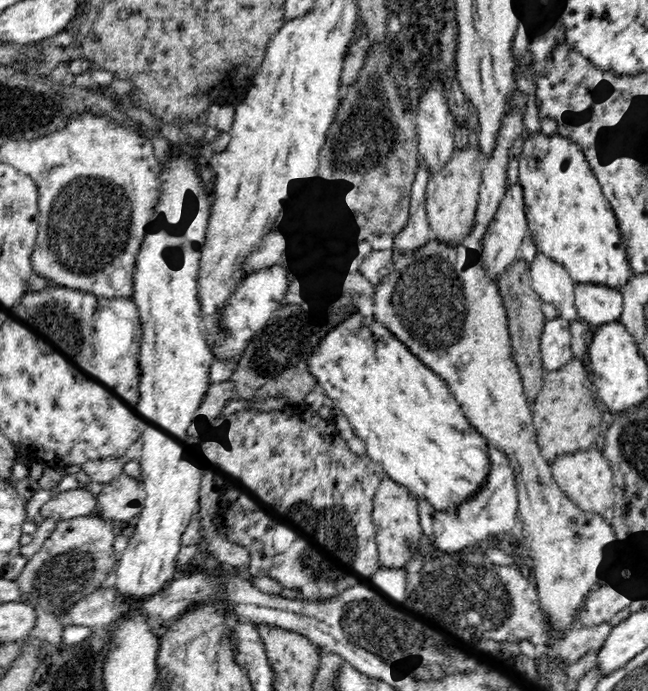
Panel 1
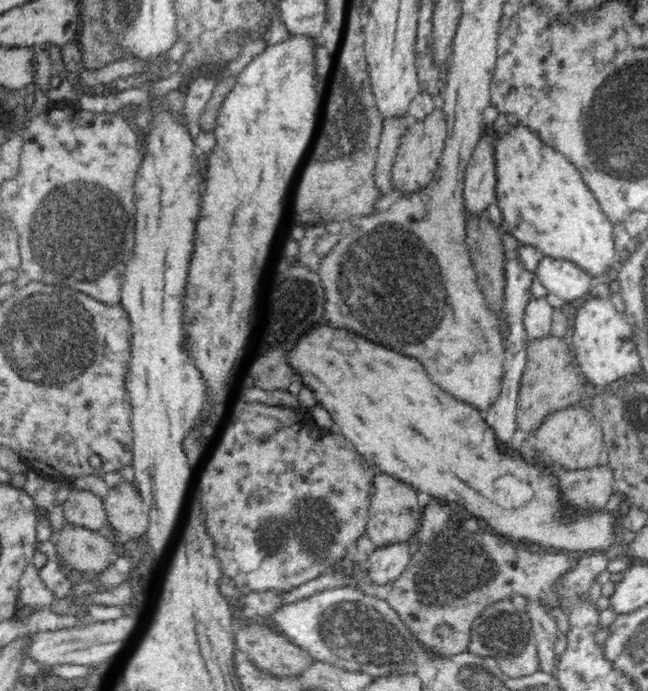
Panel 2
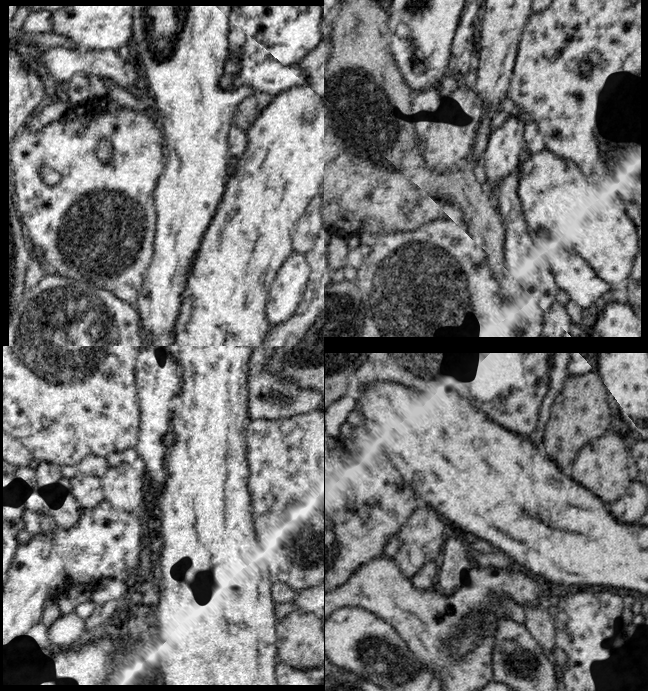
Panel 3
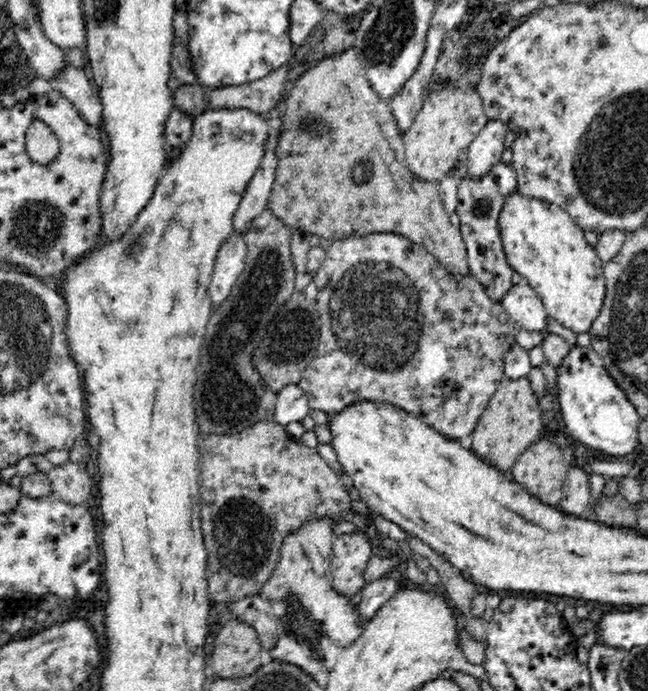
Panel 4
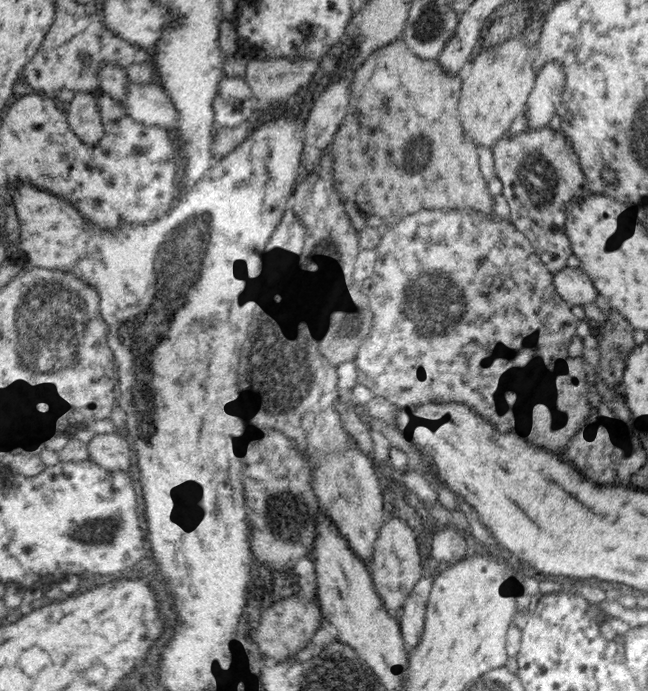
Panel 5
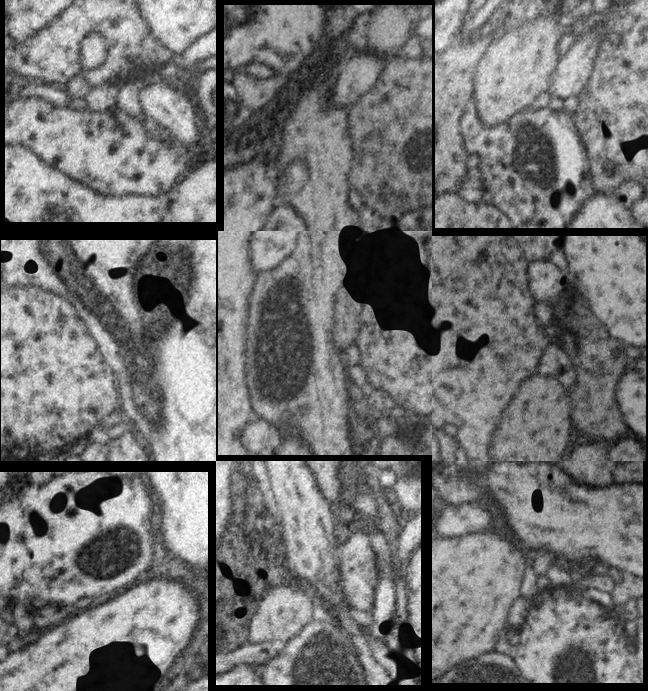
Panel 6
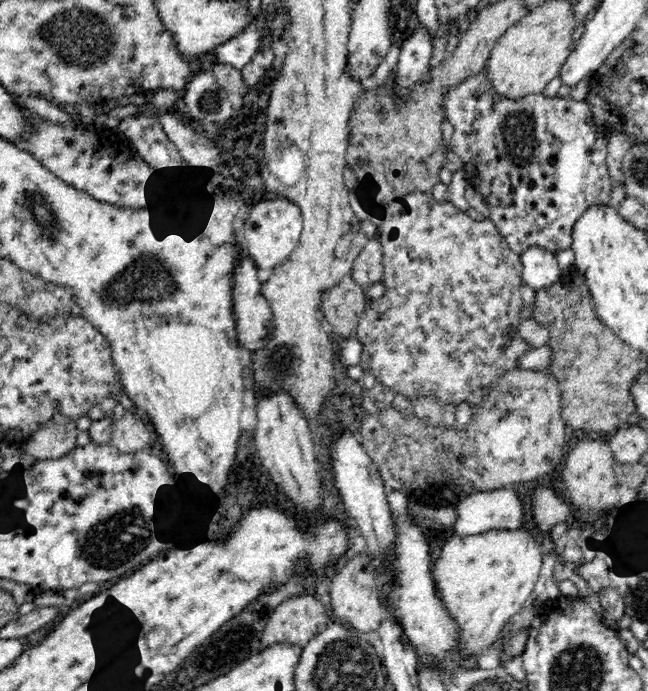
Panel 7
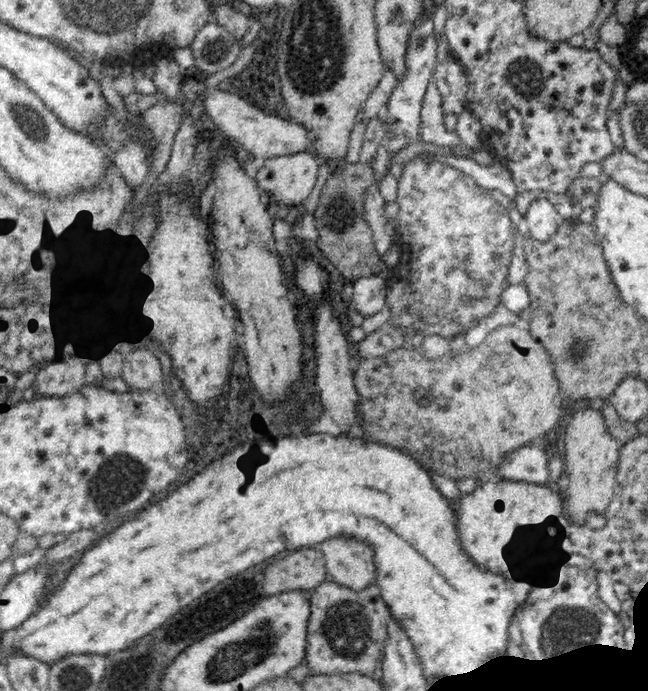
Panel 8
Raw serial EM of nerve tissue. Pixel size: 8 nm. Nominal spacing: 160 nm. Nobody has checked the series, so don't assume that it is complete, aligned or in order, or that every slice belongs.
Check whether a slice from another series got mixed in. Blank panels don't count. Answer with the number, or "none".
none

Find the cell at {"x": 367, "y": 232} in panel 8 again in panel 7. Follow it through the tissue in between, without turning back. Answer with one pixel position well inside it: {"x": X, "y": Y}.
{"x": 342, "y": 306}

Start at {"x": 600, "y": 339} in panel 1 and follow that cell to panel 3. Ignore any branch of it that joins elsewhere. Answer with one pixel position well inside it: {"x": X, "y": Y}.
{"x": 633, "y": 379}

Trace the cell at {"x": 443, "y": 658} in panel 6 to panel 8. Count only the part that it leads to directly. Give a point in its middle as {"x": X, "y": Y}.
{"x": 502, "y": 523}

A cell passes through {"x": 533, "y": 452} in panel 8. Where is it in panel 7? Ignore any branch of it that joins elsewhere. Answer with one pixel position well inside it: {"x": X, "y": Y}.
{"x": 495, "y": 509}

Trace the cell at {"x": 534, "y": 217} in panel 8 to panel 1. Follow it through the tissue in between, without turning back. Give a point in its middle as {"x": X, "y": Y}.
{"x": 595, "y": 304}

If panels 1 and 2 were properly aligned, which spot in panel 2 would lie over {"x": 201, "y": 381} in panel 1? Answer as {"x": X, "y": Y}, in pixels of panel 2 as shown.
{"x": 198, "y": 387}

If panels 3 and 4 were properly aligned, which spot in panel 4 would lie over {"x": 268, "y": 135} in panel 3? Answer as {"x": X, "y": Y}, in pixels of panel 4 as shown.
{"x": 208, "y": 130}

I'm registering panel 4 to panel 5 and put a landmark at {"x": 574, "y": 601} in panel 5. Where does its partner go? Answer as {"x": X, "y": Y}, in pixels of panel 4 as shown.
{"x": 536, "y": 614}

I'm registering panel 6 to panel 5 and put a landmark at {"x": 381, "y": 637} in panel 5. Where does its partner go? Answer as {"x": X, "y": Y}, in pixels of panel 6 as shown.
{"x": 359, "y": 623}

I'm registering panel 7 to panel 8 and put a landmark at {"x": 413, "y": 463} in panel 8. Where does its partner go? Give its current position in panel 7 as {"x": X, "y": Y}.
{"x": 410, "y": 505}

